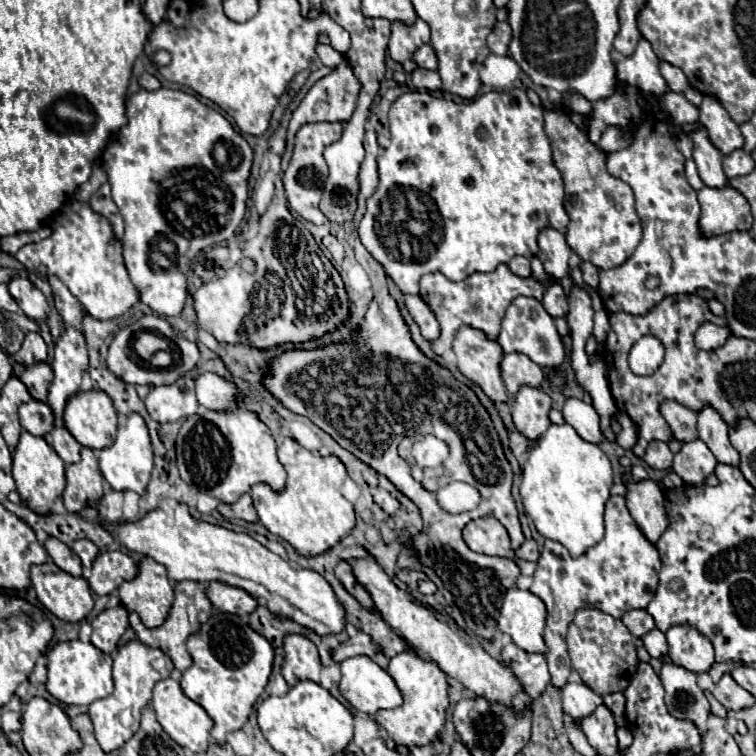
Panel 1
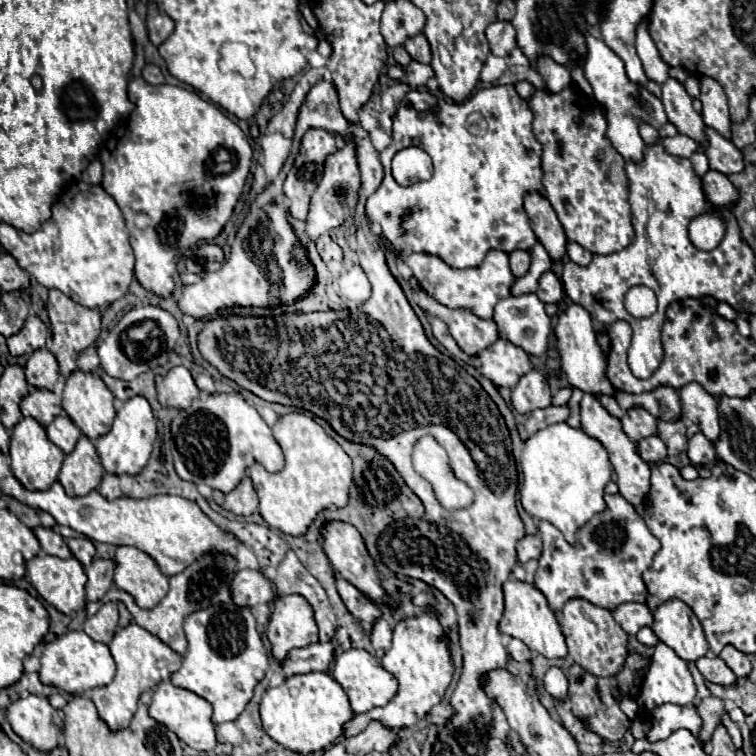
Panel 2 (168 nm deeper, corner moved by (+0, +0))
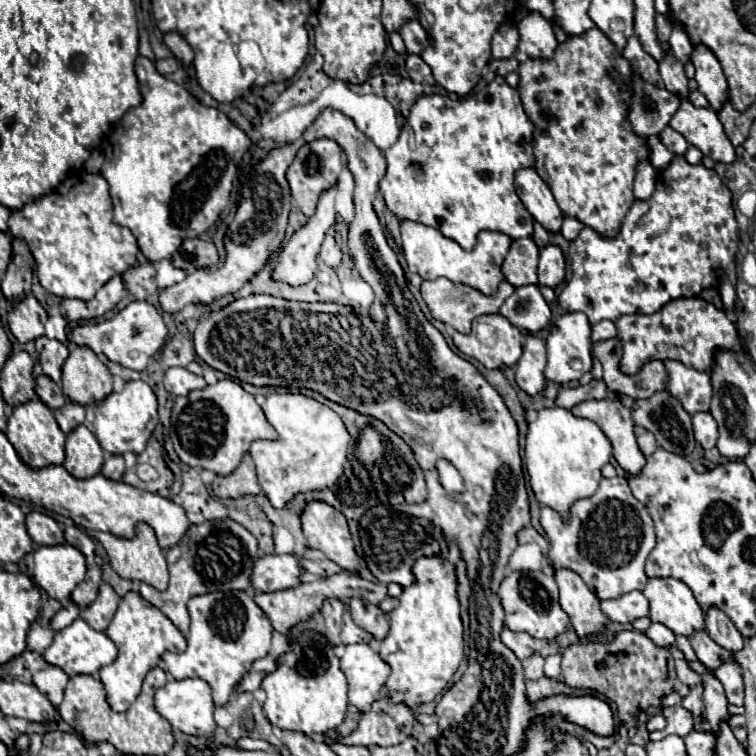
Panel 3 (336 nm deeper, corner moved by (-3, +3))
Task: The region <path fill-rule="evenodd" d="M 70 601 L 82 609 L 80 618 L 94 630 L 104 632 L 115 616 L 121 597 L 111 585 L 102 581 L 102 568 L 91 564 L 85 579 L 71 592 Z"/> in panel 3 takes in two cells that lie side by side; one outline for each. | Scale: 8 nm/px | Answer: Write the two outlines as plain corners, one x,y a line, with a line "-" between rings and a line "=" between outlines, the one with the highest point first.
89,565
85,579
71,592
70,601
79,608
84,609
97,599
99,585
101,584
102,568
99,565
=
102,581
102,584
99,585
97,599
82,609
80,618
83,618
94,630
104,632
111,623
113,616
115,616
120,601
121,597
117,595
115,589
107,582

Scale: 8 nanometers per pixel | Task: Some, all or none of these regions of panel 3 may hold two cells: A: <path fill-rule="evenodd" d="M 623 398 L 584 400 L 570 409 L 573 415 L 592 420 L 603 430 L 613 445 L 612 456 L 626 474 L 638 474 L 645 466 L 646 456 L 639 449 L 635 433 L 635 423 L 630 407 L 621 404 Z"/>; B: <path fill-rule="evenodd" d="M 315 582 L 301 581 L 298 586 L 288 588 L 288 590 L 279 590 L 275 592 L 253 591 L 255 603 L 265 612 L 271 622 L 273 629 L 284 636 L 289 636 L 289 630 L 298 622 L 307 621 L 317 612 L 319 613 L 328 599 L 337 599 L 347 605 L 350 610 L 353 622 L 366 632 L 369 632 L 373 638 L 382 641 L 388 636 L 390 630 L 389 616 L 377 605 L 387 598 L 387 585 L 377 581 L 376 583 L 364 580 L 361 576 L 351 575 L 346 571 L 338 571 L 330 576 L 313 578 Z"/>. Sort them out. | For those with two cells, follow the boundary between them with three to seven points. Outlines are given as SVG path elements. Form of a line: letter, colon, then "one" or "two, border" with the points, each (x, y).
A: one
B: two, border (347, 605), (353, 597), (376, 605)

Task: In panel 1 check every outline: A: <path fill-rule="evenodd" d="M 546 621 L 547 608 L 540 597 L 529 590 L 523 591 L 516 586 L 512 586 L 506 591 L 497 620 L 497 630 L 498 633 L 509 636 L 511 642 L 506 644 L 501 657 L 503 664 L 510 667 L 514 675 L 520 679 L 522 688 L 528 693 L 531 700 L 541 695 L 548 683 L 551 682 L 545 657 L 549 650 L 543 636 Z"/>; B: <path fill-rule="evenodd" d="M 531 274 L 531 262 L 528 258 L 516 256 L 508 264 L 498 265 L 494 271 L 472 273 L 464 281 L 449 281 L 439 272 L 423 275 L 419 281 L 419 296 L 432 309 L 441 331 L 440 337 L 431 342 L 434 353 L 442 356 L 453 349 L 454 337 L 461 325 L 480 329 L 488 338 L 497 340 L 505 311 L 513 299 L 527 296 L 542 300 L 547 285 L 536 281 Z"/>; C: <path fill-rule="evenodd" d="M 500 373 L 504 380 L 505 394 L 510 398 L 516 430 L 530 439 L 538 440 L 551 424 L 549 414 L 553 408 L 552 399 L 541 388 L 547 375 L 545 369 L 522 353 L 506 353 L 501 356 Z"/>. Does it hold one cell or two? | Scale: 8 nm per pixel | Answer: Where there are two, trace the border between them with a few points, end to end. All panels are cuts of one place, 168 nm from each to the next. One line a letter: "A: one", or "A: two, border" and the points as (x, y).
A: two, border (511, 642), (513, 641), (529, 652), (544, 654)
B: two, border (507, 264), (507, 267), (514, 274), (524, 277), (530, 276)
C: two, border (540, 387), (522, 384), (510, 399)

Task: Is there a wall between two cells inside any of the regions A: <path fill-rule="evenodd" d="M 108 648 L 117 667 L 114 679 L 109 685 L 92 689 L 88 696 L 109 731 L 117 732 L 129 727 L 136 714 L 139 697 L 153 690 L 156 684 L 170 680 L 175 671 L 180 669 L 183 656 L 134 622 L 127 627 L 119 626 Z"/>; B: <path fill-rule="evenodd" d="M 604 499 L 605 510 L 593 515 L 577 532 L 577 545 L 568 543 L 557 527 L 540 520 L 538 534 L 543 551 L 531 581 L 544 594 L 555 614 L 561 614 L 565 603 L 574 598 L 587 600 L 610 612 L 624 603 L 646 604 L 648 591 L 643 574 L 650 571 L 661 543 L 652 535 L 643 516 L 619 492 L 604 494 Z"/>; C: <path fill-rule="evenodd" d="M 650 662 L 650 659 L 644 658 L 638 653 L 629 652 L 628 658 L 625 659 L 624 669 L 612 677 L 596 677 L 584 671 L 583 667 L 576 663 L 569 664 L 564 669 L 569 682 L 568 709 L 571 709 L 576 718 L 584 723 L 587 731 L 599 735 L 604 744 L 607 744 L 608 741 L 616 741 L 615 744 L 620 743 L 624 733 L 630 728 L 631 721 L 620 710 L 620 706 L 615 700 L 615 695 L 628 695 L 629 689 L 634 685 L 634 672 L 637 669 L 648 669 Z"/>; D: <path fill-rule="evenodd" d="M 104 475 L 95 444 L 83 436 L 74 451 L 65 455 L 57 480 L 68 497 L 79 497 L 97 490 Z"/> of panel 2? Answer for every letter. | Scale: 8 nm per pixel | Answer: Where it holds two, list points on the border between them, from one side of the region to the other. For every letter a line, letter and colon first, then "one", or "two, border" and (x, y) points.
A: one
B: one
C: one
D: one

